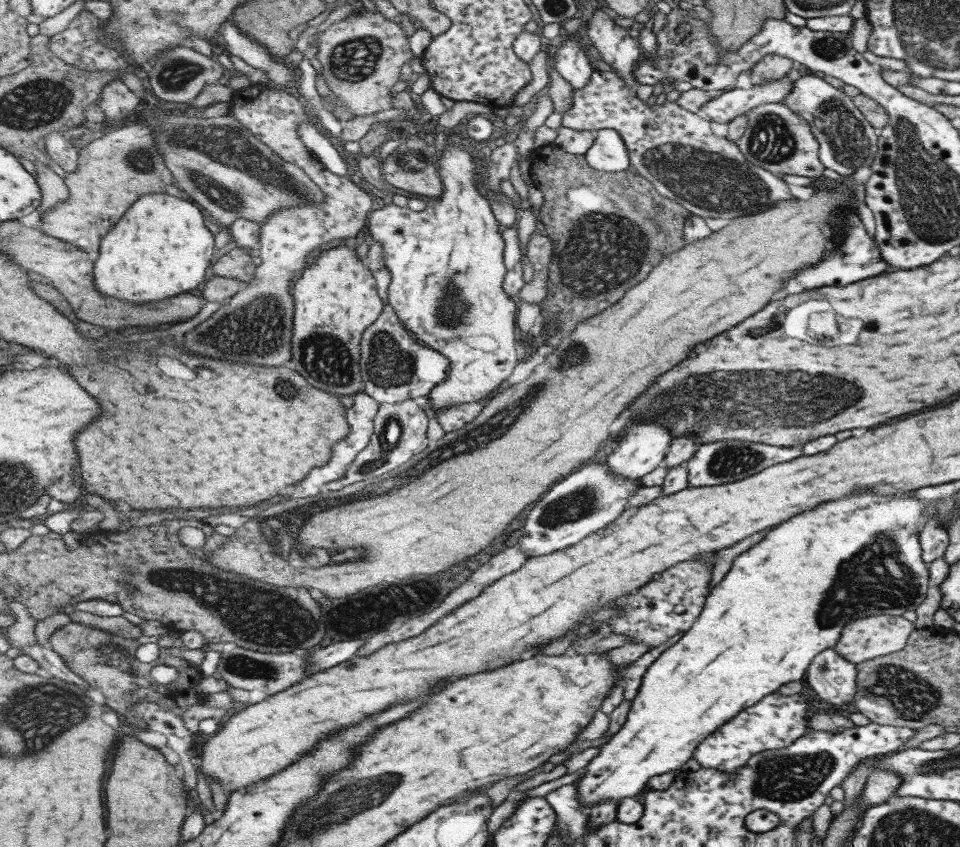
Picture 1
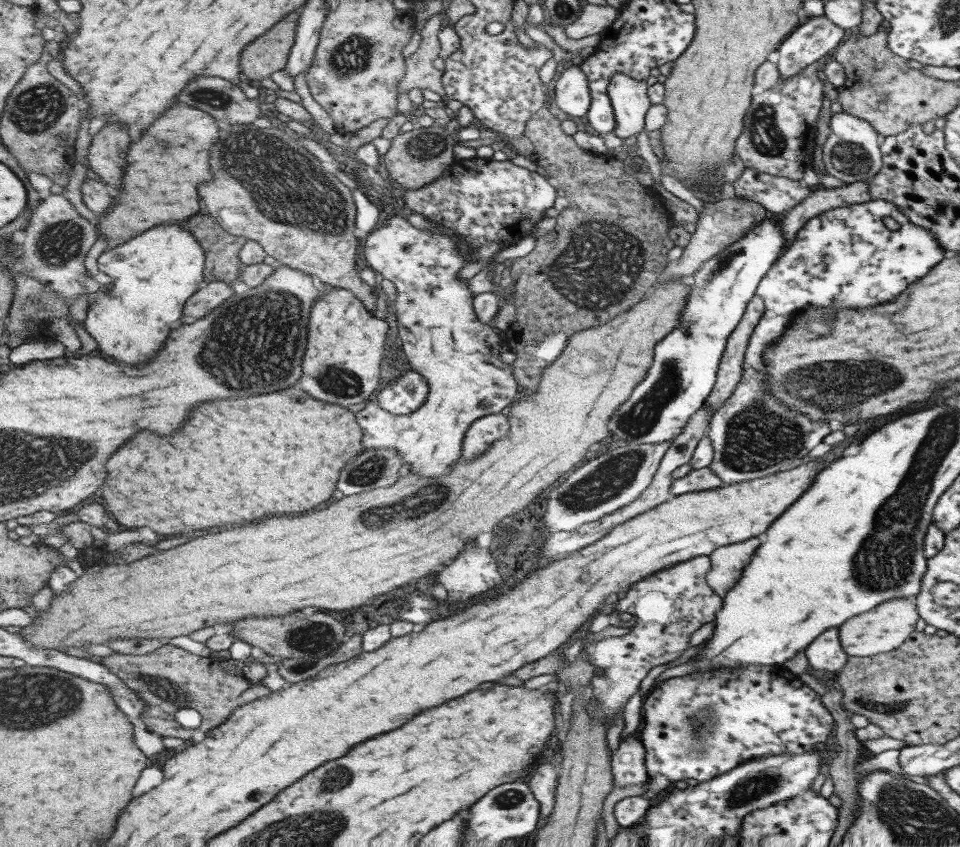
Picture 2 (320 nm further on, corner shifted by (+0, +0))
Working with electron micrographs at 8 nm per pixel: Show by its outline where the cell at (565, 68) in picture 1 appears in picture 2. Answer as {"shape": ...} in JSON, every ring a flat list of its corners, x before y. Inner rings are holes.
{"shape":[[578,64,563,69,555,80,554,106,569,116,583,116,590,108,589,86]]}

